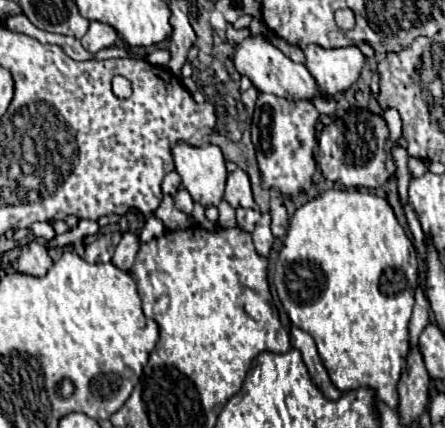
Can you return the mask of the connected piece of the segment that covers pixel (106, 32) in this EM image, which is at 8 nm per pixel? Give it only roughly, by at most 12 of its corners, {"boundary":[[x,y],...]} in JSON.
{"boundary":[[90,21],[82,37],[86,51],[112,47],[118,35],[110,25]]}

